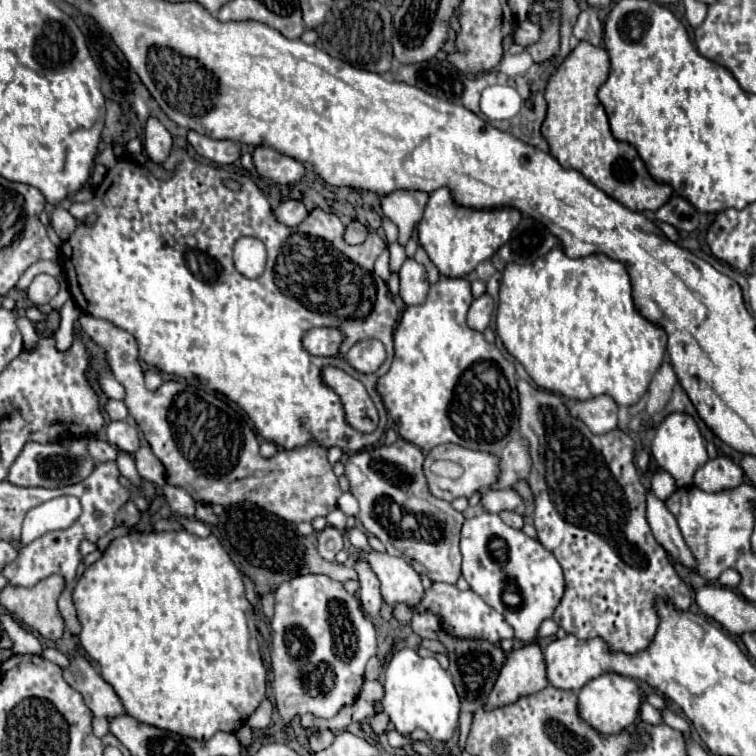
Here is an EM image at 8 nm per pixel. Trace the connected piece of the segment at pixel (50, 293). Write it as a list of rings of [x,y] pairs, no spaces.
[[[46,273],[36,275],[28,287],[28,299],[38,307],[46,305],[52,297],[56,297],[56,293],[58,293],[58,281],[56,277],[46,275]]]

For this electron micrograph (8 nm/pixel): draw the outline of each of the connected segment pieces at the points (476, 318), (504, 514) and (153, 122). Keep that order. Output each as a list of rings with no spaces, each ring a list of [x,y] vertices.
[[[484,293],[482,297],[472,301],[468,311],[468,325],[476,331],[484,331],[490,325],[492,313],[494,313],[494,301],[488,293]]]
[[[500,511],[498,515],[502,517],[502,521],[504,521],[506,525],[510,525],[510,527],[514,527],[514,529],[522,529],[522,525],[524,525],[524,517],[518,515],[518,513],[512,513],[512,511]]]
[[[150,117],[144,129],[144,151],[154,163],[164,163],[172,149],[172,137],[166,127],[156,119]]]

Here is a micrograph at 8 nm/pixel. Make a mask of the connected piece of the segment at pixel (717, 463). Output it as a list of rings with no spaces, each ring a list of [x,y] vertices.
[[[714,457],[694,473],[694,485],[702,491],[722,491],[732,489],[742,483],[742,467],[730,457]]]

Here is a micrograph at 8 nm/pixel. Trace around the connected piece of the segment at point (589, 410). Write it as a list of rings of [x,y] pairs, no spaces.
[[[600,395],[588,401],[568,401],[570,411],[580,421],[586,421],[592,433],[608,433],[618,427],[618,403],[610,395]]]

